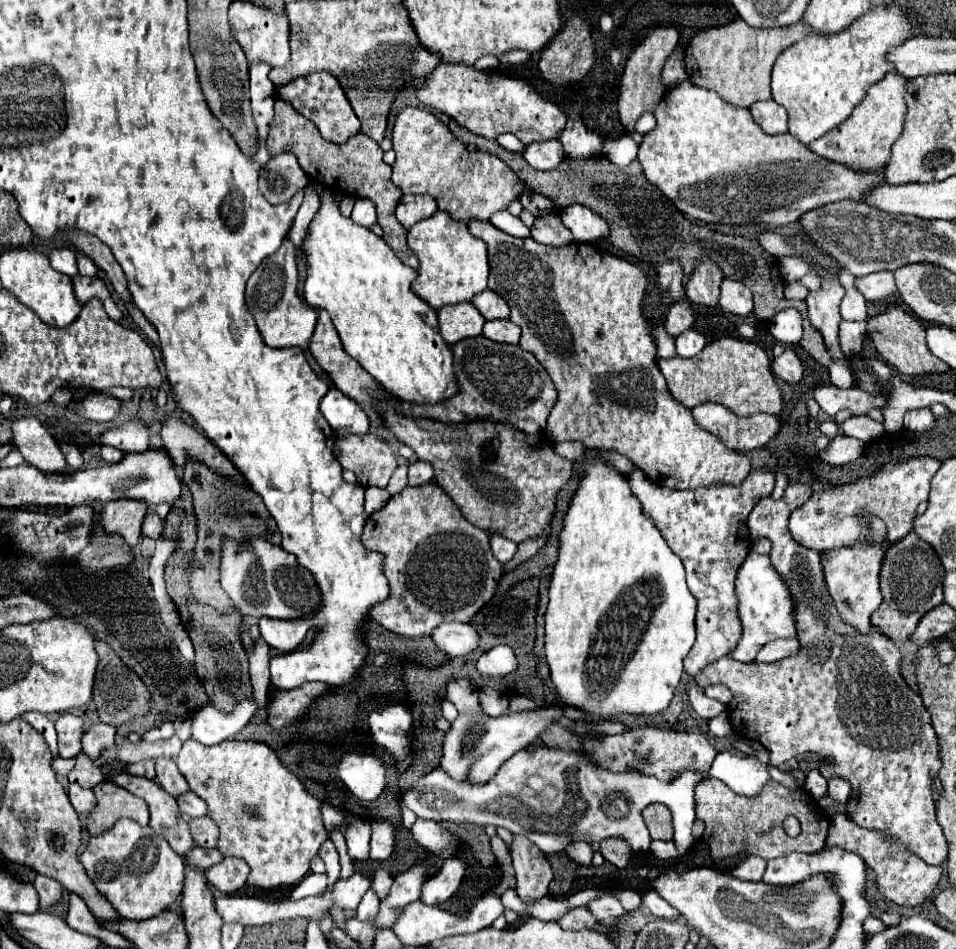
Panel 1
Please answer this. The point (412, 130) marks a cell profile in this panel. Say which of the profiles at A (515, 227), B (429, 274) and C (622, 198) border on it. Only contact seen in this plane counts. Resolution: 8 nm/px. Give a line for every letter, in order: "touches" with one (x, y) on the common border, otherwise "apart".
A: touches (498, 211)
B: touches (452, 216)
C: touches (501, 159)

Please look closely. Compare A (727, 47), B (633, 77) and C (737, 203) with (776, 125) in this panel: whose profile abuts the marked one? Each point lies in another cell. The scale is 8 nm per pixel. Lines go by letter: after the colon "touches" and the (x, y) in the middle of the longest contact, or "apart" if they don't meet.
A: touches (760, 100)
B: apart
C: touches (761, 127)

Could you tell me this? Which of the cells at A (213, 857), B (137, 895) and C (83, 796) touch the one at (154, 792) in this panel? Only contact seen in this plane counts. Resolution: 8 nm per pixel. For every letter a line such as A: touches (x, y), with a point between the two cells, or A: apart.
A: touches (188, 850)
B: touches (165, 840)
C: apart

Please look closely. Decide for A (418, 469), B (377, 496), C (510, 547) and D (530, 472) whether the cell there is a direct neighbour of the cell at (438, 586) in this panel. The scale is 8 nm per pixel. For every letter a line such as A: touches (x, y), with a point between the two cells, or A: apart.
A: touches (420, 485)
B: touches (381, 507)
C: touches (493, 553)
D: touches (459, 509)

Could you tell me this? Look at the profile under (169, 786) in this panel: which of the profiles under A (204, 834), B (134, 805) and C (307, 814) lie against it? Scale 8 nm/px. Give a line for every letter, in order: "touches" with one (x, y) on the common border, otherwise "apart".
A: apart
B: apart
C: touches (183, 774)

